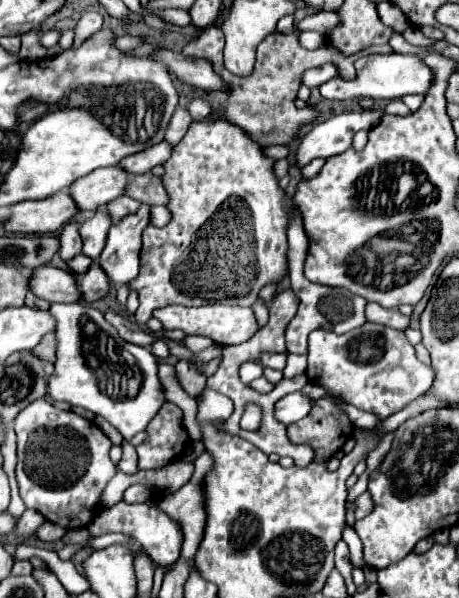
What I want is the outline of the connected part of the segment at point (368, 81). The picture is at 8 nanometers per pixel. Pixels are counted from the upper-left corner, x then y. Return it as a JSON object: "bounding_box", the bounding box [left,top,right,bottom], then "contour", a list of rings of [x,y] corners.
{"bounding_box":[319,54,433,100],"contour":[[[389,54],[389,56],[367,56],[357,60],[357,78],[343,80],[331,78],[319,86],[319,92],[327,100],[393,100],[405,94],[425,94],[433,84],[433,72],[415,54]]]}

